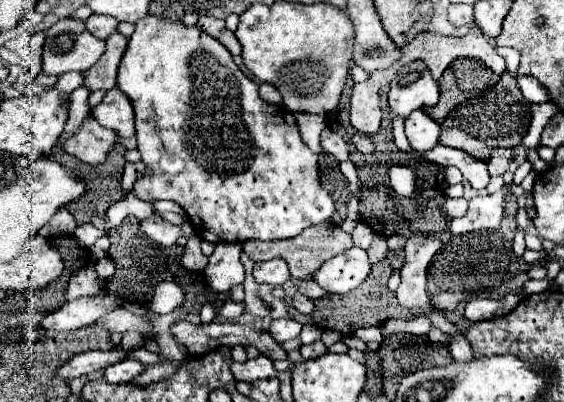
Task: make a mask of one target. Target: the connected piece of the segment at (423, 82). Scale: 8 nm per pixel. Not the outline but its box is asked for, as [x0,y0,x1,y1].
[388,61,440,117]

